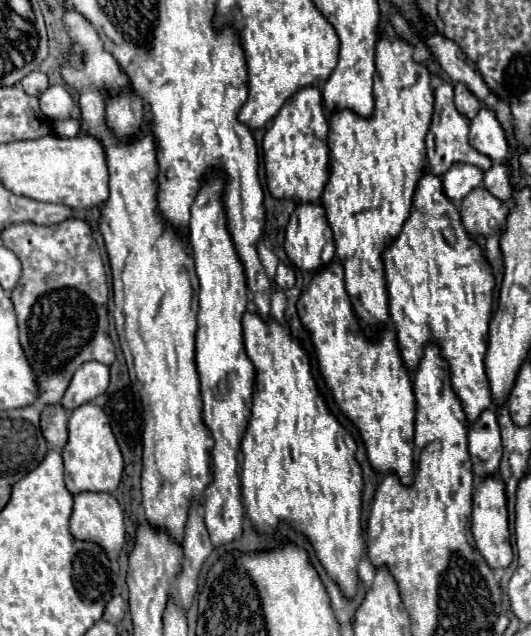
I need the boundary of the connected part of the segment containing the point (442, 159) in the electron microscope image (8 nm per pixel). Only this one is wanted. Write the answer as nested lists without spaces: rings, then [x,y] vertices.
[[[444,82],[434,90],[434,96],[436,96],[436,104],[434,104],[434,116],[432,116],[432,132],[434,132],[434,138],[438,136],[438,142],[436,142],[434,154],[430,156],[430,172],[436,174],[436,176],[442,176],[452,166],[452,162],[474,164],[480,170],[488,170],[492,166],[492,160],[488,156],[480,154],[468,142],[468,124],[470,124],[470,120],[464,114],[460,114],[454,106],[454,86],[450,82]]]

